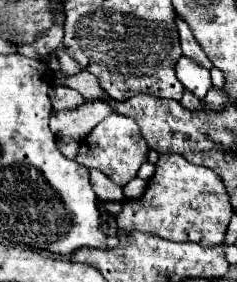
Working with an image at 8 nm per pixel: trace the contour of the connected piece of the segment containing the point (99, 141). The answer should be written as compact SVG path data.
M119 113L109 115L105 121L101 121L83 141L81 141L81 149L75 157L77 163L85 165L85 167L95 167L99 171L103 171L107 177L111 177L117 185L125 185L129 179L137 177L139 167L147 161L147 143L139 131L139 125L133 117L125 117Z

